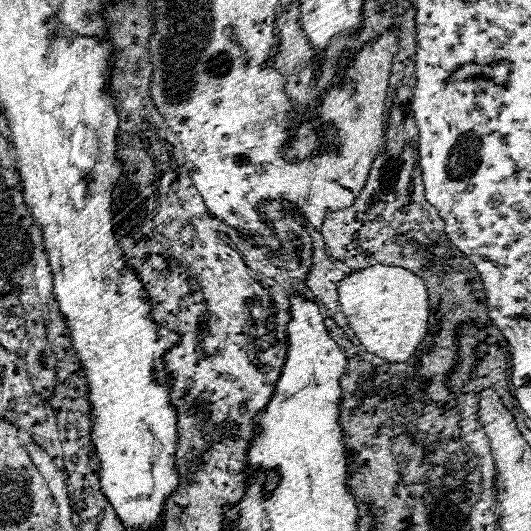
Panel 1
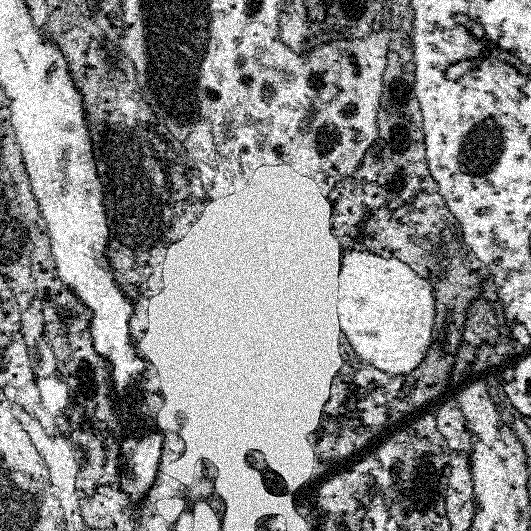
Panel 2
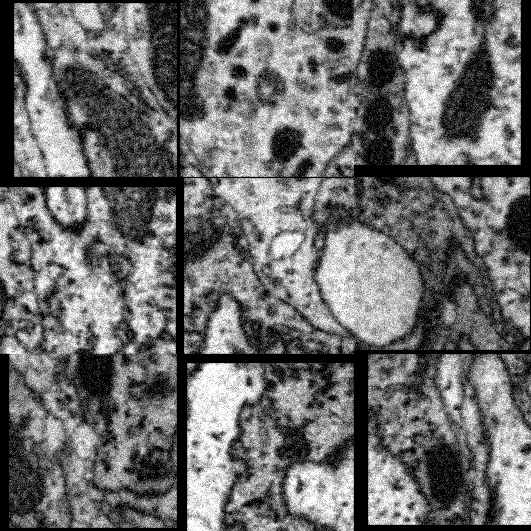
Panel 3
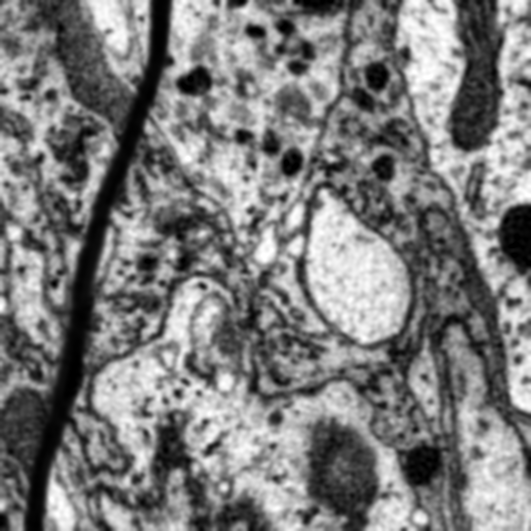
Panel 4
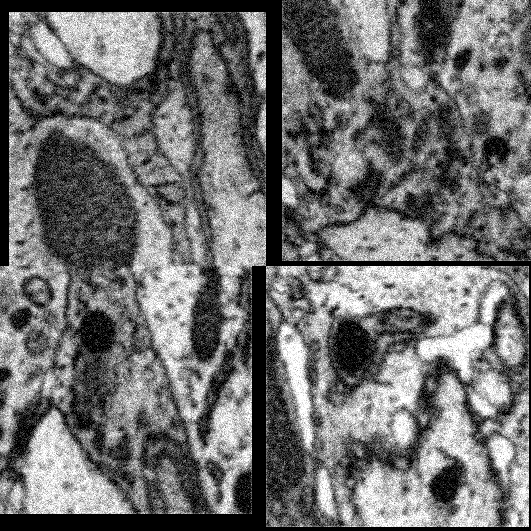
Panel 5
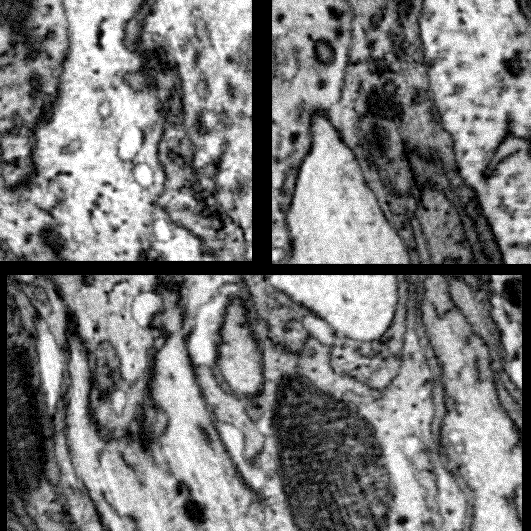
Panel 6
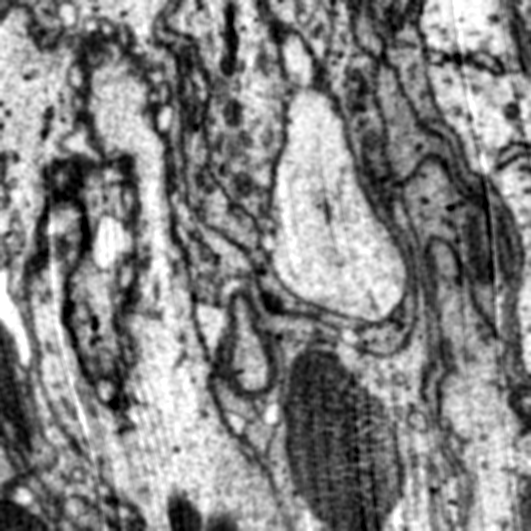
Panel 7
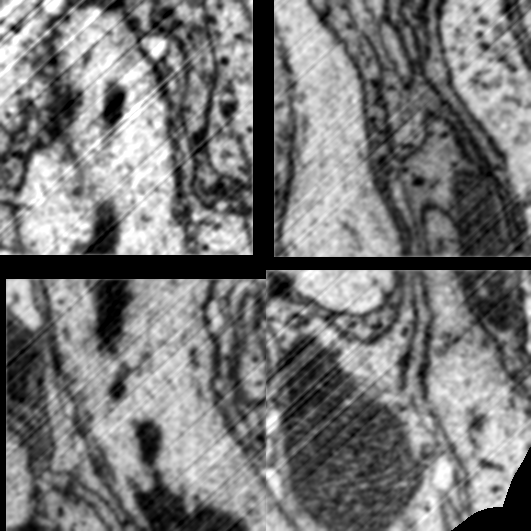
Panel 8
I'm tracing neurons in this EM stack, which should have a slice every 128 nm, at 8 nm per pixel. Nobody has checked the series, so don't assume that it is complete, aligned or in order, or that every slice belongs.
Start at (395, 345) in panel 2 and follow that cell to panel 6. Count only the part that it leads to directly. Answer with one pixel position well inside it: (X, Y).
(344, 245)

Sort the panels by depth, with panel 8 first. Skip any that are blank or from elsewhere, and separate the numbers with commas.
8, 7, 6, 5, 4, 3, 2, 1

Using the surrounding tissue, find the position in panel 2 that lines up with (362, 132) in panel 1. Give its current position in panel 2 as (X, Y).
(361, 130)

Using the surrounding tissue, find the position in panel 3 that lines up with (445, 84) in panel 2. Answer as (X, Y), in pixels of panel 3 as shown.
(426, 58)

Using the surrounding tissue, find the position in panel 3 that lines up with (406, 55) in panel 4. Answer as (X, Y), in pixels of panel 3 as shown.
(408, 37)

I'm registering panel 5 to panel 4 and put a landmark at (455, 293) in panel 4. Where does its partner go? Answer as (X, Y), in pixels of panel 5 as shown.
(209, 40)

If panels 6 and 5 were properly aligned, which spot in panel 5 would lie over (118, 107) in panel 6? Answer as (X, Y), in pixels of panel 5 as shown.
(404, 110)

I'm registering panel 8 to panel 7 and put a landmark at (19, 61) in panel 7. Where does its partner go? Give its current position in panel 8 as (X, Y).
(6, 62)

